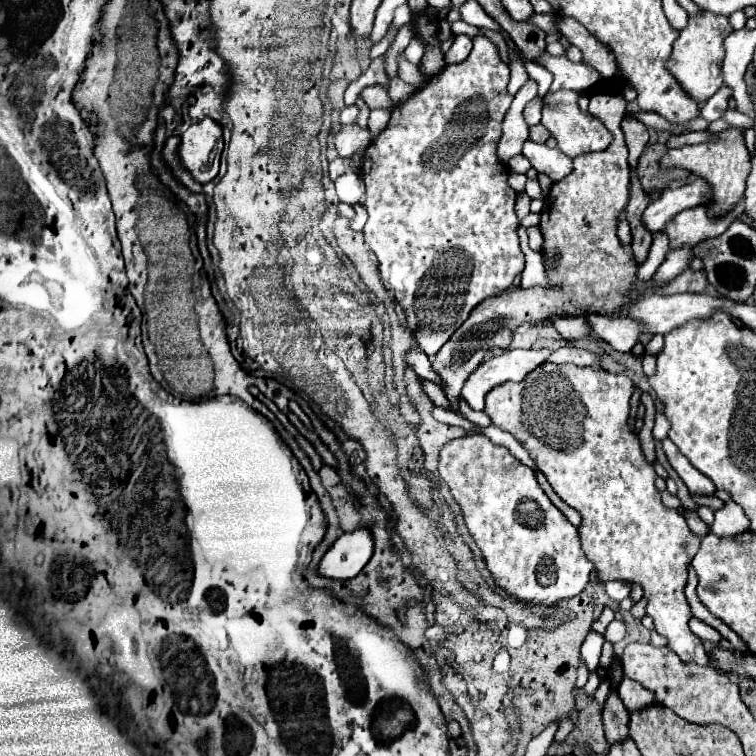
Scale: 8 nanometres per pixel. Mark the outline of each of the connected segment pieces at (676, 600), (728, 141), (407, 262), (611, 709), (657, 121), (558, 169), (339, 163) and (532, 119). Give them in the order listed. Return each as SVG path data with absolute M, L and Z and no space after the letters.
M543 363L539 367L535 367L521 383L503 383L499 387L493 387L487 397L485 397L485 413L491 417L493 425L495 427L501 427L505 431L509 431L531 455L531 459L537 461L539 465L539 471L547 477L547 481L551 483L553 491L567 503L571 505L573 509L577 509L583 517L583 523L579 527L579 537L581 537L581 547L585 551L585 555L593 561L595 569L599 571L599 579L601 583L607 583L607 581L627 581L627 583L639 583L643 585L645 589L645 597L649 599L647 603L647 615L653 617L655 621L655 631L659 635L663 635L667 639L667 647L679 655L679 659L683 663L695 663L695 665L707 665L709 663L709 655L701 643L701 639L697 635L691 633L687 621L691 619L691 607L685 599L685 585L687 585L687 565L691 563L691 557L695 555L695 551L699 551L699 543L701 543L701 537L693 535L691 529L687 527L685 519L675 511L675 509L665 509L663 503L661 503L661 495L655 487L655 479L657 479L657 473L655 469L645 461L645 455L639 447L639 439L637 435L631 431L629 427L629 399L631 399L631 393L633 393L633 381L627 377L627 375L615 375L615 373L609 373L609 371L603 371L603 369L591 369L591 367L577 367L577 365L555 365L555 363Z
M727 129L705 145L683 145L679 149L667 149L667 153L661 157L663 171L671 167L681 167L709 183L709 187L713 189L713 197L709 199L709 209L707 209L711 219L719 219L727 215L745 195L745 187L747 187L745 183L751 173L751 155L745 147L741 131L743 129Z
M483 35L475 37L473 51L463 63L447 65L439 75L431 77L421 89L417 89L405 103L399 103L393 107L389 125L371 141L371 145L365 151L361 177L365 183L365 195L367 195L365 207L369 211L369 221L363 229L363 237L365 237L367 247L371 249L371 253L375 253L379 261L383 287L391 291L393 299L401 305L407 317L407 327L413 331L413 337L419 349L427 355L435 355L449 341L449 337L467 321L467 317L479 303L483 303L489 297L509 291L515 275L521 273L525 267L525 257L523 257L523 251L519 249L519 237L515 233L519 227L519 219L513 211L515 191L507 185L507 167L497 159L497 141L501 139L501 123L513 101L513 97L507 93L507 83L509 83L509 67L501 61L497 47Z
M611 693L607 697L607 703L603 707L603 725L610 744L622 742L628 737L629 711L625 711L625 705L617 693Z
M637 111L637 113L629 113L631 117L639 119L641 123L645 123L647 127L651 129L667 129L671 131L673 135L677 135L677 127L671 127L669 123L665 123L665 119L661 115L655 115L655 113L643 113L643 111Z
M527 141L523 147L523 153L531 161L531 165L539 173L545 173L553 183L561 181L565 175L573 171L571 157L567 157L559 147L551 149L547 145L537 145L537 143Z
M335 159L335 161L331 161L331 165L329 165L331 181L335 181L339 175L347 173L349 169L351 169L351 159Z
M536 97L531 100L523 111L523 116L528 126L534 126L541 122L543 100Z

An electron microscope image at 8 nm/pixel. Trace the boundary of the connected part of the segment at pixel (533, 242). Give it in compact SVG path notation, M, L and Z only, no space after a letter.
M532 226L527 228L529 247L535 251L540 252L542 248L543 238L539 226Z

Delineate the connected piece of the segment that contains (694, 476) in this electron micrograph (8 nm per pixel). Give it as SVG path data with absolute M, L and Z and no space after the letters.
M663 439L663 451L667 455L667 461L671 463L671 467L677 471L677 475L683 479L683 483L687 485L687 489L691 493L697 493L697 495L711 495L715 493L715 485L703 475L699 473L675 447L675 443L671 439Z

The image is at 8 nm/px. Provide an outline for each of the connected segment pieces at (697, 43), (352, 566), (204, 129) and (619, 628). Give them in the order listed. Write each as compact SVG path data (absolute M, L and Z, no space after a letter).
M703 11L699 15L691 15L689 25L677 37L673 53L667 59L667 71L675 77L675 81L693 101L705 103L713 93L717 93L723 87L723 73L721 73L721 61L725 55L723 41L731 31L733 27L729 25L729 17Z
M367 527L343 533L319 561L317 575L335 581L349 581L367 565L371 551L373 539Z
M203 119L191 125L181 135L177 149L179 161L193 175L197 183L209 183L219 173L219 159L223 151L223 133L213 119Z
M621 617L621 619L615 619L615 621L612 621L606 631L605 631L605 639L607 639L609 642L615 644L619 642L619 639L624 638L624 631L626 630L626 623L625 619Z

